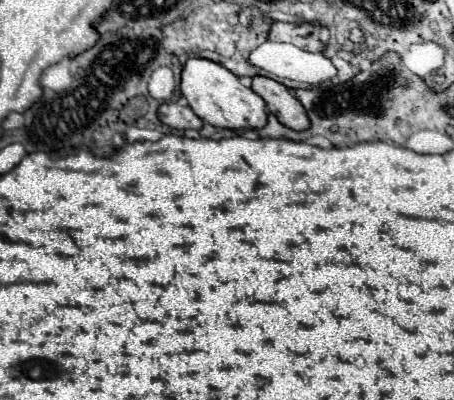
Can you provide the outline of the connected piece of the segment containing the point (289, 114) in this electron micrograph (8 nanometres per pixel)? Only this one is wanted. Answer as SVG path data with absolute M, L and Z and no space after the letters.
M253 76L251 78L251 90L259 94L267 110L277 116L279 122L293 130L305 130L307 128L307 114L301 106L301 102L289 92L287 86L283 86L277 80L271 80L267 76Z

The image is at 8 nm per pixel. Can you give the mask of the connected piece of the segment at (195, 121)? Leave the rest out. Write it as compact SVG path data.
M163 102L159 106L157 116L163 124L177 128L177 130L185 130L185 128L199 130L203 126L203 120L189 106L181 106L177 102Z

